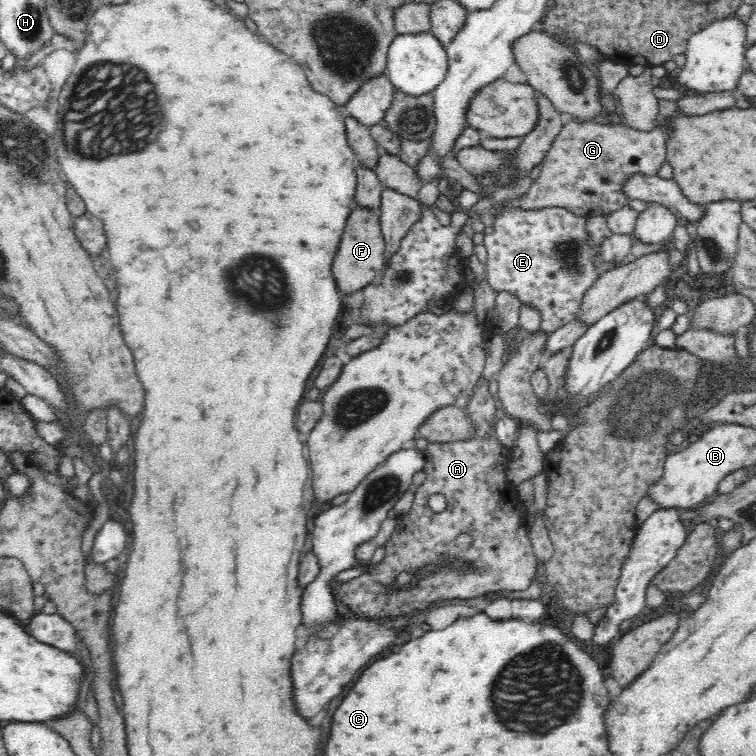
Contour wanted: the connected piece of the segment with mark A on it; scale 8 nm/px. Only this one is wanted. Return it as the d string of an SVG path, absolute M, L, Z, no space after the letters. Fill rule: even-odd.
M483 374L480 378L477 378L471 391L459 403L460 408L467 415L467 420L471 422L474 434L466 440L430 443L422 451L425 454L425 466L422 472L426 475L426 480L423 485L418 486L417 493L422 494L424 500L416 502L416 498L413 498L412 508L406 513L406 516L402 516L402 524L404 524L400 528L402 536L396 534L398 538L388 539L386 558L369 568L362 576L343 583L338 590L332 591L341 606L358 613L358 615L364 615L364 617L395 613L400 608L404 611L416 610L416 608L420 610L420 608L426 608L430 602L445 598L474 598L484 594L484 592L526 590L532 584L532 580L539 578L541 565L534 555L528 537L529 529L518 520L524 510L516 508L516 512L514 512L516 494L512 494L512 490L508 490L511 485L506 480L505 472L510 459L507 457L506 450L500 446L494 429L493 416L499 406L498 401L494 398L494 391L494 382L486 380ZM430 494L444 494L446 496L444 512L434 512L430 509L428 502L426 502L426 498ZM462 534L470 536L468 546L458 544L458 536L462 536ZM452 555L470 560L473 570L465 576L465 574L450 572L441 568L440 573L437 571L438 577L437 575L429 577L428 582L424 582L424 586L416 586L416 590L410 590L407 596L401 594L385 596L381 592L380 585L388 582L388 579L396 578L398 574L406 575L412 570L412 567L423 567L426 563L443 561Z

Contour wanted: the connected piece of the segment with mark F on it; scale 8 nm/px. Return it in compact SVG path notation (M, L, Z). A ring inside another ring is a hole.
M354 203L354 208L349 210L348 222L342 232L342 238L338 243L336 258L332 264L334 278L338 282L338 288L342 294L352 294L364 288L377 278L385 264L385 237L381 229L381 217L379 213L364 207L364 205Z

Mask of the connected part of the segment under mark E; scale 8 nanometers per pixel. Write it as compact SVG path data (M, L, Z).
M505 201L496 202L497 210L493 218L494 232L485 234L482 243L486 248L487 285L496 292L509 292L524 306L534 308L540 314L540 329L554 332L568 321L582 314L582 300L587 290L598 280L600 272L596 262L603 261L600 255L600 243L593 240L586 229L588 219L584 215L574 214L562 207L538 207L528 209L520 205L508 205Z

